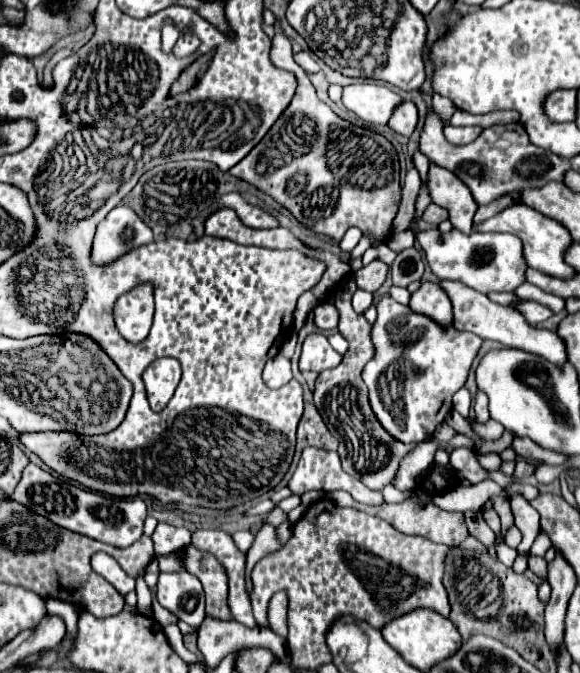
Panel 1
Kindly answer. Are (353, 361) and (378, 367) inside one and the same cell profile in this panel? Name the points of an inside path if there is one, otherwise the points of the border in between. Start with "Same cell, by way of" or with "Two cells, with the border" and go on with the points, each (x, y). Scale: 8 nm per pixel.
Two cells, with the border (372, 325), (372, 341), (376, 346), (376, 354), (369, 363), (366, 363), (362, 371), (363, 380), (368, 388), (369, 402), (372, 406)

